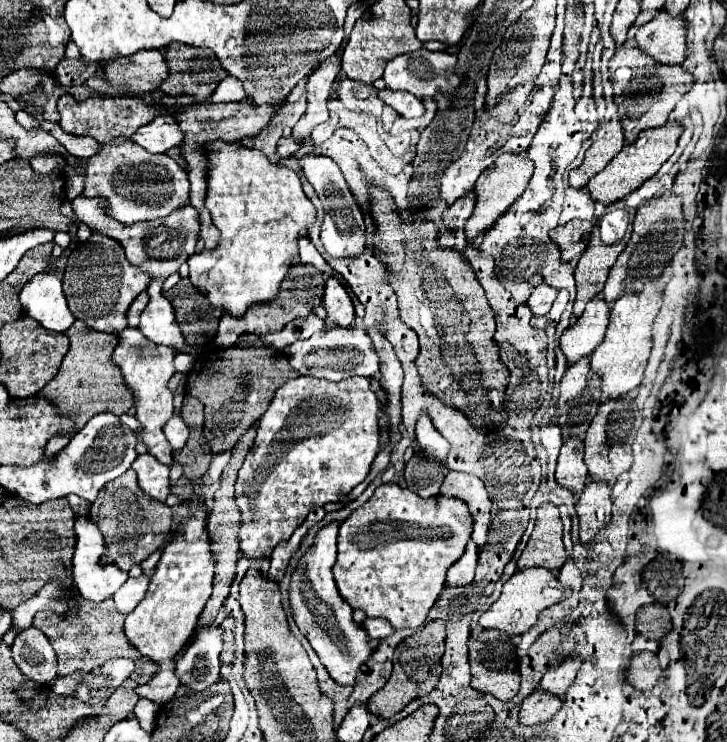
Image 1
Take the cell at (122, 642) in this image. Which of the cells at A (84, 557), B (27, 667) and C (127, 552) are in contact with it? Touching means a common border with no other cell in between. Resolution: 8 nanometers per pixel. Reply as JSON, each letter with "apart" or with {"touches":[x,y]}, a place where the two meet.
{"A":{"touches":[89,599]},"B":{"touches":[50,644]},"C":"apart"}

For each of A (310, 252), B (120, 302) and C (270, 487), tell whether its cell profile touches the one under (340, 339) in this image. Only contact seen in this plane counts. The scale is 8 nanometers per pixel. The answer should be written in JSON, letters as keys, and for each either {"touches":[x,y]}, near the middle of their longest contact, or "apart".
{"A":"apart","B":"apart","C":{"touches":[331,380]}}

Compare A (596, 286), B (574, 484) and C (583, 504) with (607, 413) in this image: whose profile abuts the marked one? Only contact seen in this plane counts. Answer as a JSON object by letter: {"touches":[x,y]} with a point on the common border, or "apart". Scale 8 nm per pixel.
{"A":"apart","B":{"touches":[584,459]},"C":{"touches":[599,479]}}

